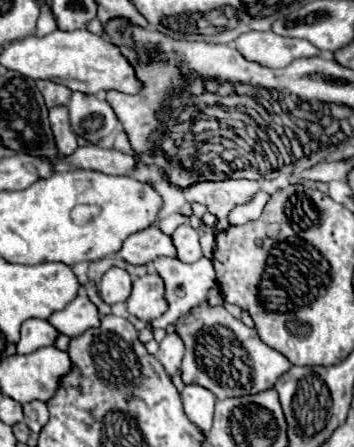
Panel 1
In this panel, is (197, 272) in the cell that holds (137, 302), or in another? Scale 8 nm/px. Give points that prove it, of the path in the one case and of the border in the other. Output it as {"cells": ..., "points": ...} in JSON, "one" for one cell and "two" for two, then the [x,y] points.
{"cells":"two","points":[[149,324],[153,320],[160,318],[168,310],[167,301],[164,299],[163,279],[160,279],[159,274],[153,271]]}

